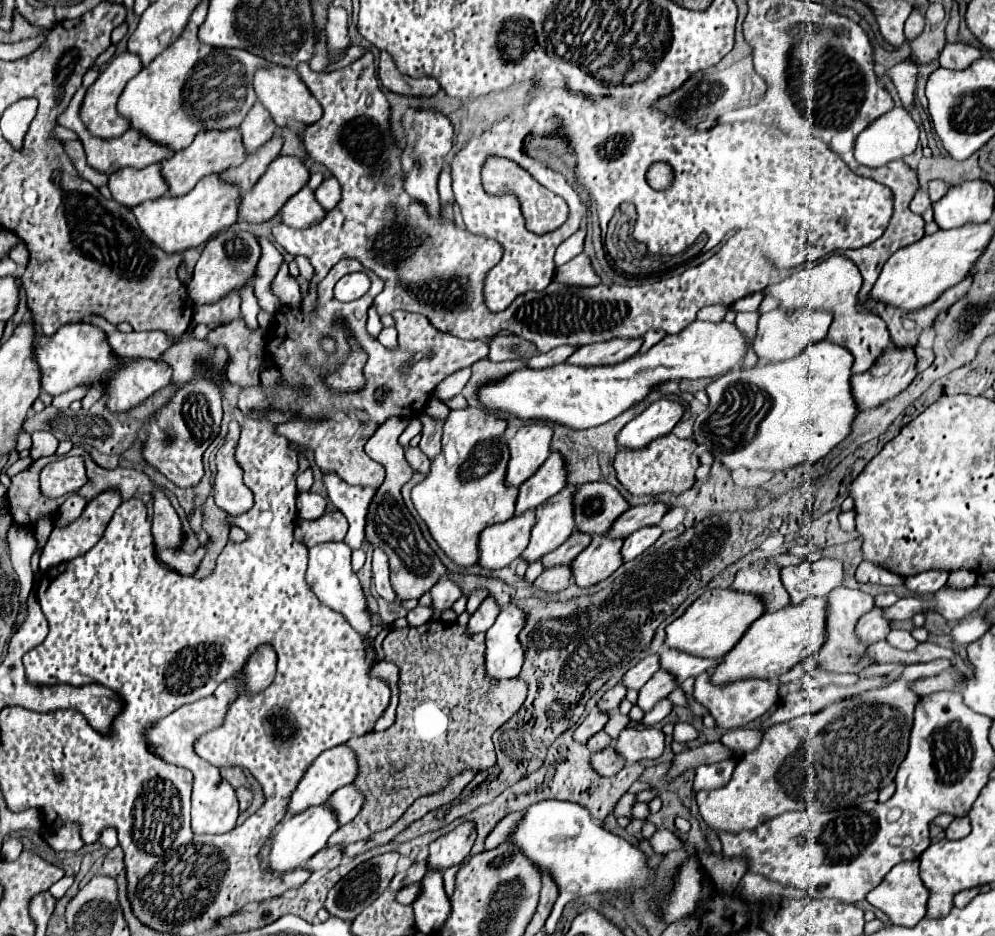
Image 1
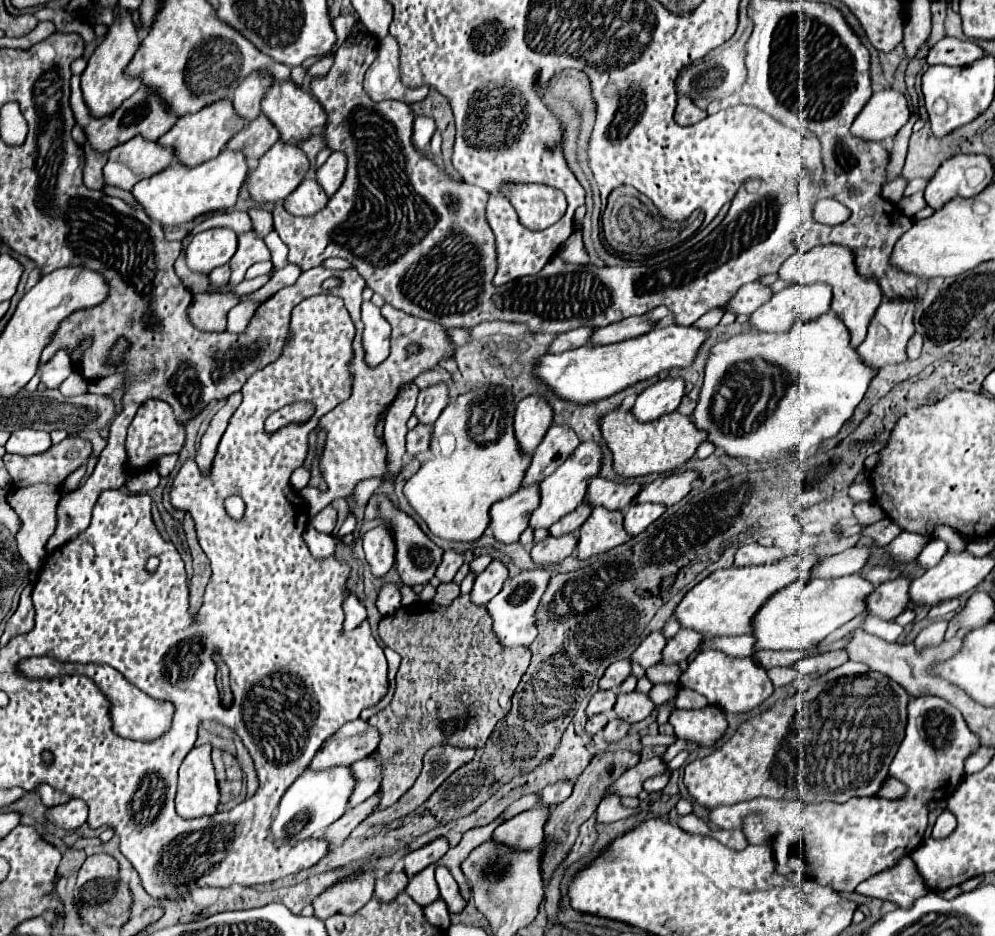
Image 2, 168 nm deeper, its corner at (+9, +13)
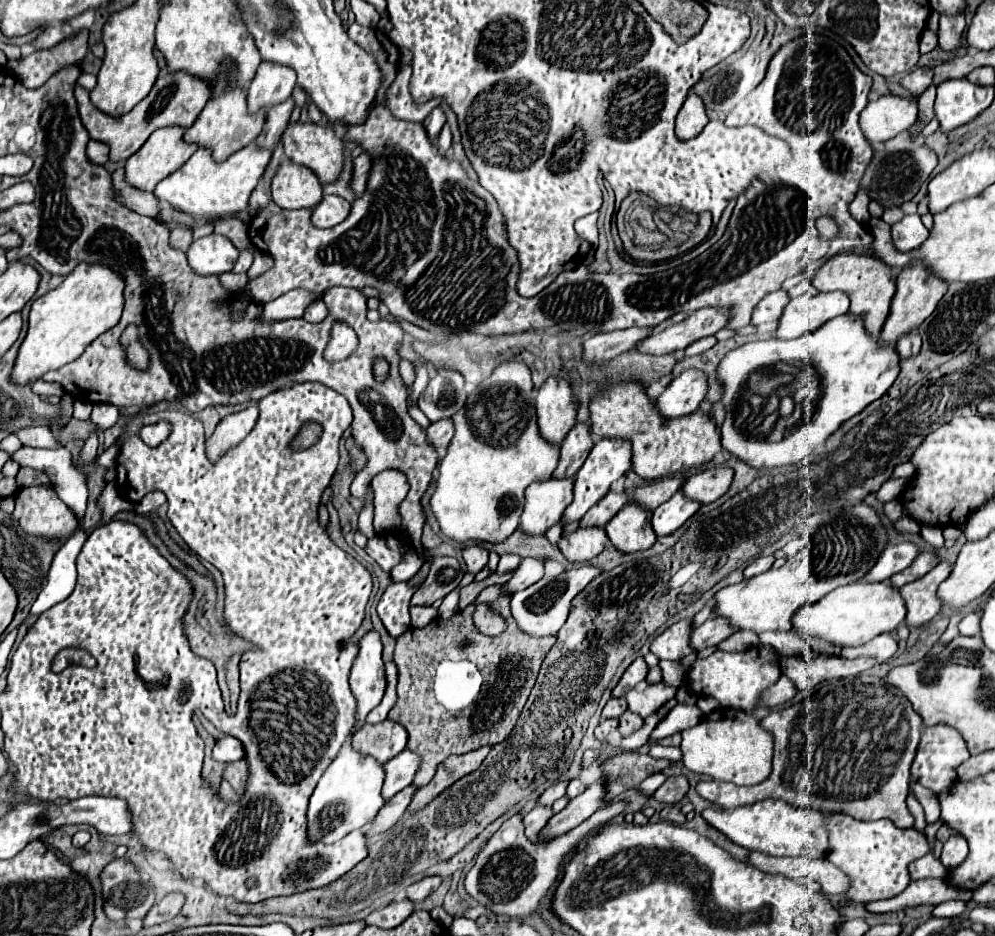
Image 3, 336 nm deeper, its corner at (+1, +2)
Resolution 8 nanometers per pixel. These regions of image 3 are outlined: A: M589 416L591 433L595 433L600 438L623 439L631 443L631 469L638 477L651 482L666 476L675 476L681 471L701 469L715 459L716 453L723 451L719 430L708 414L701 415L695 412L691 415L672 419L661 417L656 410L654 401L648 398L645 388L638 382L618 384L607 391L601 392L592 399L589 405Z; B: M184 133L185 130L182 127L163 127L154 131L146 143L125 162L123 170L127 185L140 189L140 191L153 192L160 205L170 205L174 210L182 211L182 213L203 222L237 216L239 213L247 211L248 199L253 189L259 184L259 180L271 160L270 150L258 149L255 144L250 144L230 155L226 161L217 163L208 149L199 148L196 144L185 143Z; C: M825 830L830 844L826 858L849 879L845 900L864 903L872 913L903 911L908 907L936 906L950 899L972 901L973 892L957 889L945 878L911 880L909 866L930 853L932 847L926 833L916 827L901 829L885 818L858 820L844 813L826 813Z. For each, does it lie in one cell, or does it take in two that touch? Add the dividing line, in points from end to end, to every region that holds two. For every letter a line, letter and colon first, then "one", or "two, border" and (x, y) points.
A: one
B: two, border (198, 147), (176, 170), (168, 174), (153, 191)
C: two, border (911, 880), (897, 895), (885, 899), (869, 900), (865, 904)

